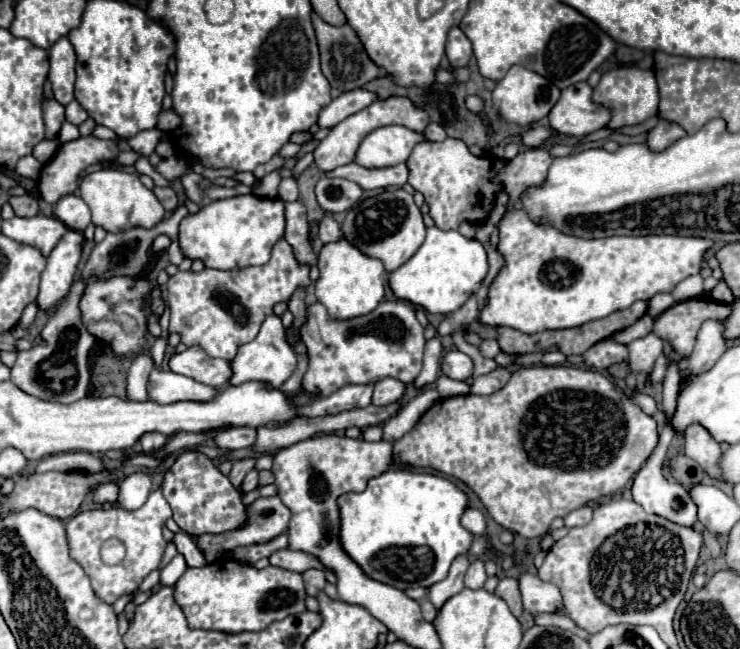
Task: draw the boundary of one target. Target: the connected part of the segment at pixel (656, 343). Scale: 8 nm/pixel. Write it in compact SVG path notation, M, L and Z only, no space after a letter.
M648 334L646 338L634 340L632 344L628 344L628 368L630 368L630 372L650 374L660 352L662 352L662 340L656 334Z

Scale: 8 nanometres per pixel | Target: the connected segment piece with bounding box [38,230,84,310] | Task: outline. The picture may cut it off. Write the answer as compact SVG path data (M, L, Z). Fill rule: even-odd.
M68 230L50 252L38 294L38 306L42 310L56 306L68 294L82 258L82 248L84 236L76 230Z

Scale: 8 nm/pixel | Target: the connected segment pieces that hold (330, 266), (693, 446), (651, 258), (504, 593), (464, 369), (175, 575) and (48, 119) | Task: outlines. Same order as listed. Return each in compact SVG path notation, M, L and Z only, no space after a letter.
M344 238L340 242L326 244L318 256L320 278L316 282L316 298L334 320L352 320L372 312L384 298L386 270L376 258L364 256L358 248L348 244Z
M690 424L684 430L684 434L686 434L684 454L690 456L692 460L696 460L710 478L722 482L722 474L718 468L718 460L720 460L722 450L720 450L718 442L710 436L710 432L706 428L700 428L700 424Z
M518 208L508 212L500 220L498 250L506 258L506 266L500 270L490 286L488 304L480 312L480 322L490 328L510 326L524 334L582 326L590 320L598 320L612 312L624 310L636 300L650 300L658 292L672 292L678 282L702 270L702 258L712 246L712 240L688 238L678 234L612 236L600 240L584 240L562 234L554 228L536 226L532 220L528 220L526 212Z
M502 578L496 586L496 594L508 604L510 612L514 616L522 614L522 598L520 598L520 590L518 590L518 580L516 578Z
M450 350L446 352L446 356L442 358L442 374L448 376L448 378L454 378L454 380L468 380L472 376L472 370L474 370L474 364L470 360L470 356L466 356L464 352L460 350Z
M176 554L176 556L172 558L172 562L170 562L166 568L160 570L160 586L174 586L176 580L184 574L186 568L188 568L188 566L186 566L184 556L182 556L182 554Z
M54 98L42 100L42 112L44 112L44 126L46 126L46 138L56 138L60 132L60 126L64 122L64 106Z

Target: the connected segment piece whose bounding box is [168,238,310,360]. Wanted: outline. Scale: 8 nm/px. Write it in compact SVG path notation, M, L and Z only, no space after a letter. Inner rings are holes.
M280 238L270 262L264 266L248 266L232 272L204 268L200 272L176 272L168 280L168 306L170 306L170 334L178 334L184 346L200 346L208 356L232 360L240 344L252 342L260 324L274 312L276 302L288 302L298 288L310 286L310 266L300 264L292 246Z

